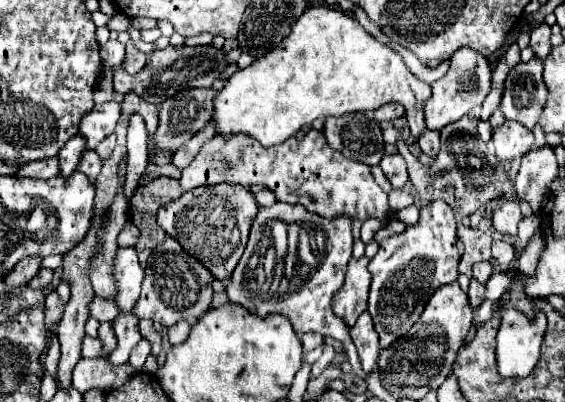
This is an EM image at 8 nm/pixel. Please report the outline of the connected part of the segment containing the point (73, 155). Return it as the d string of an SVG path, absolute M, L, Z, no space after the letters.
M75 134L65 142L65 146L59 150L59 160L61 160L61 176L63 174L73 174L75 166L79 162L81 152L85 150L85 138L81 134Z

